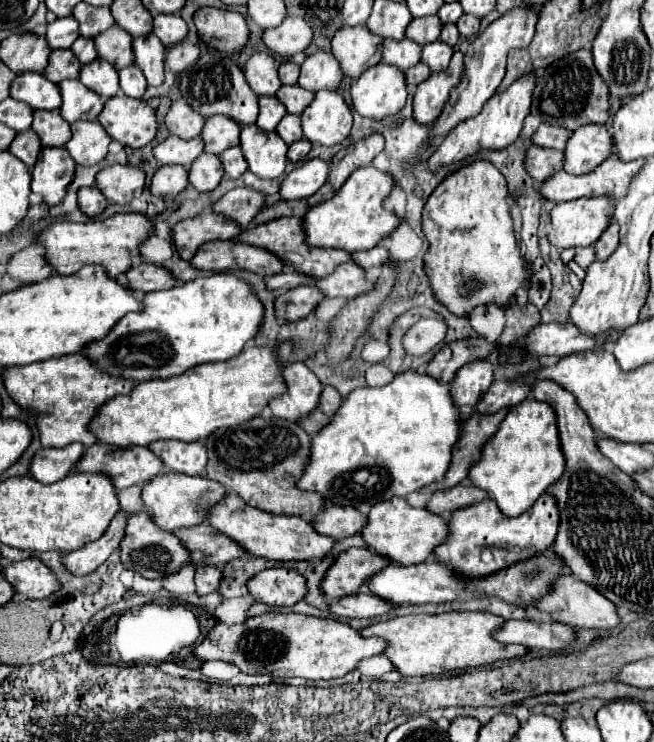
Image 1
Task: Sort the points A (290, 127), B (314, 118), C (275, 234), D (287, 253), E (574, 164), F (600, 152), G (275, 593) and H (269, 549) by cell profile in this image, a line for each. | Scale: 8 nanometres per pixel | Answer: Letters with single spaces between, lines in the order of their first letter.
A
B
C D
E F
G
H

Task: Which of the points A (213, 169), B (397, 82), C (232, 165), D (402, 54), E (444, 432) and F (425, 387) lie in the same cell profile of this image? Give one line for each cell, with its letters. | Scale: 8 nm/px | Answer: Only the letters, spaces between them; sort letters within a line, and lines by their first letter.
A
B
C
D
E F

